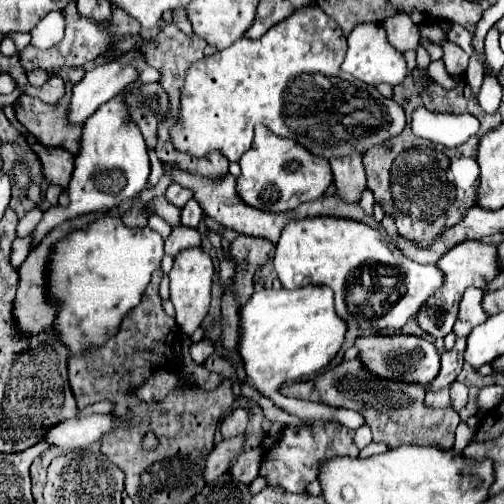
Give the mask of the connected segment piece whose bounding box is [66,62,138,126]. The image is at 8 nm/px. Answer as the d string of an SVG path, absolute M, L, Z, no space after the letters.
M120 62L100 64L84 74L80 82L72 88L72 98L68 104L68 122L84 124L86 118L98 110L100 104L116 96L126 84L136 82L138 72L132 66L122 66Z

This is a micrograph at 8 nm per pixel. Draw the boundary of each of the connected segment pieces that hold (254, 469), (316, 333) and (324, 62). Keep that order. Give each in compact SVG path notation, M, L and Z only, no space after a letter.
M254 448L250 452L242 452L234 462L232 466L228 468L230 476L236 480L236 482L242 482L242 484L250 484L256 476L258 476L258 468L260 468L260 460L262 460L262 448Z
M296 288L296 290L260 290L240 308L238 352L246 376L258 392L272 398L286 382L300 380L324 368L340 350L346 324L338 320L330 288Z
M310 8L310 12L298 12L298 16L290 16L290 20L276 24L260 40L242 38L230 48L204 56L186 70L184 86L180 90L180 114L170 128L172 146L178 152L196 158L204 158L216 150L230 162L238 162L252 146L254 126L270 124L274 134L292 138L310 152L332 158L350 152L366 152L368 148L400 134L406 126L402 106L394 100L382 98L374 86L362 84L360 80L354 80L354 76L344 74L340 70L344 54L346 38L342 28L320 8Z

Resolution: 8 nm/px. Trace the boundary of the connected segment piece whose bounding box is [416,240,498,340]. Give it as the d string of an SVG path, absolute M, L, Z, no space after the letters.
M466 240L462 244L456 244L454 248L450 248L438 262L436 262L438 270L442 270L444 274L444 282L442 288L438 288L424 304L422 308L416 312L416 322L418 326L428 332L430 336L434 336L436 340L442 340L446 334L452 332L452 326L456 322L458 316L458 306L462 300L462 294L468 286L476 286L476 288L486 288L486 284L498 274L496 272L496 246L482 242L482 240Z

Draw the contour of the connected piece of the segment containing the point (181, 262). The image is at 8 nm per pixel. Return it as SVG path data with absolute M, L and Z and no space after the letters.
M200 246L182 250L180 254L174 256L174 266L168 278L170 278L170 300L176 308L176 324L184 336L190 336L206 318L210 306L210 290L214 278L214 264L210 254L204 252Z

